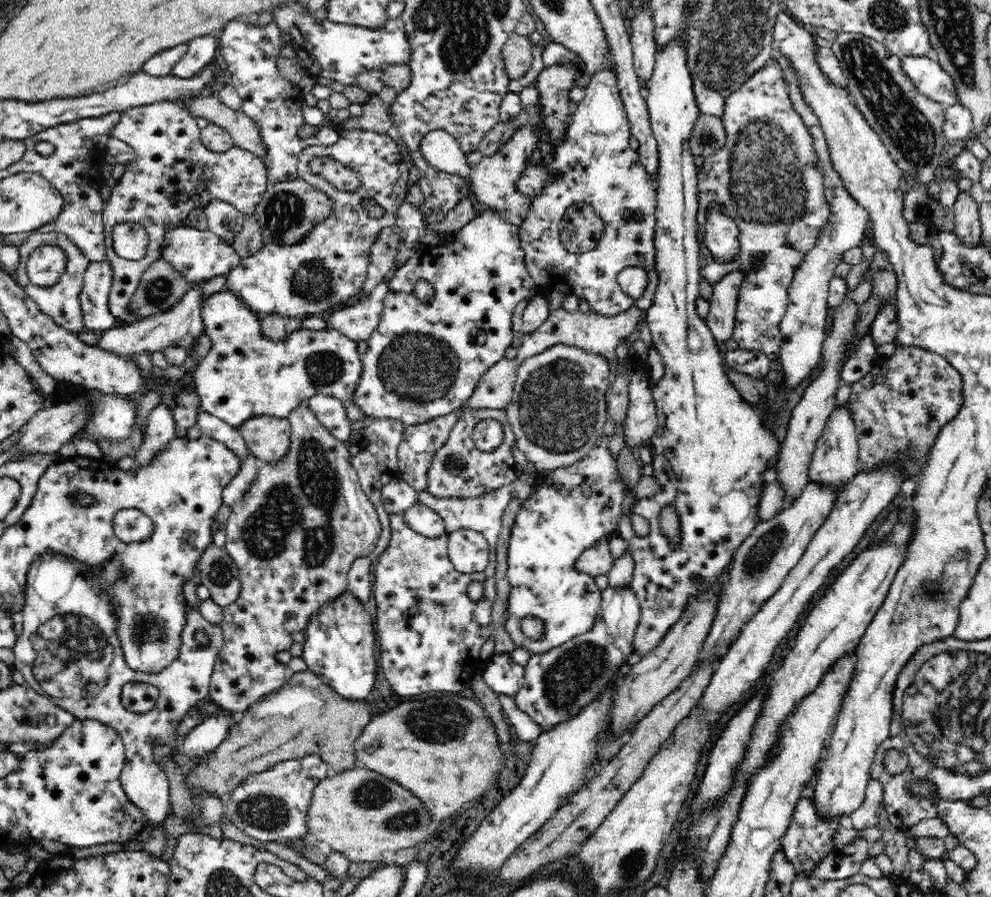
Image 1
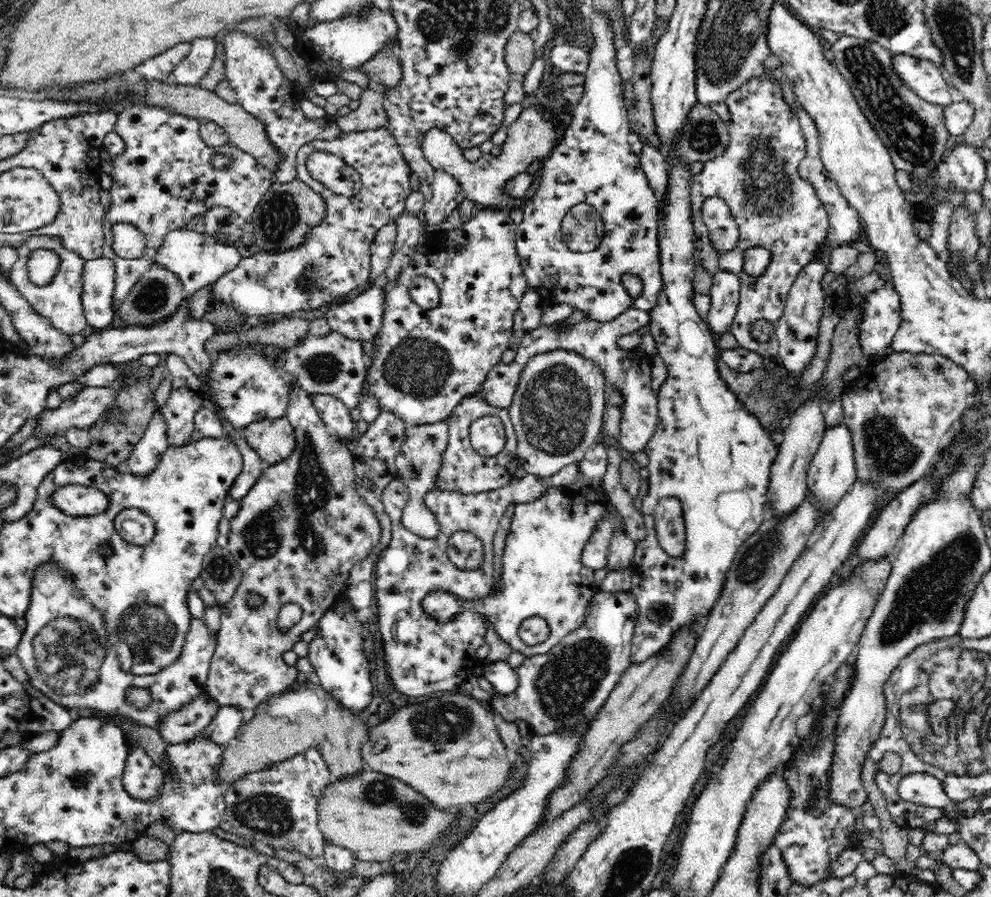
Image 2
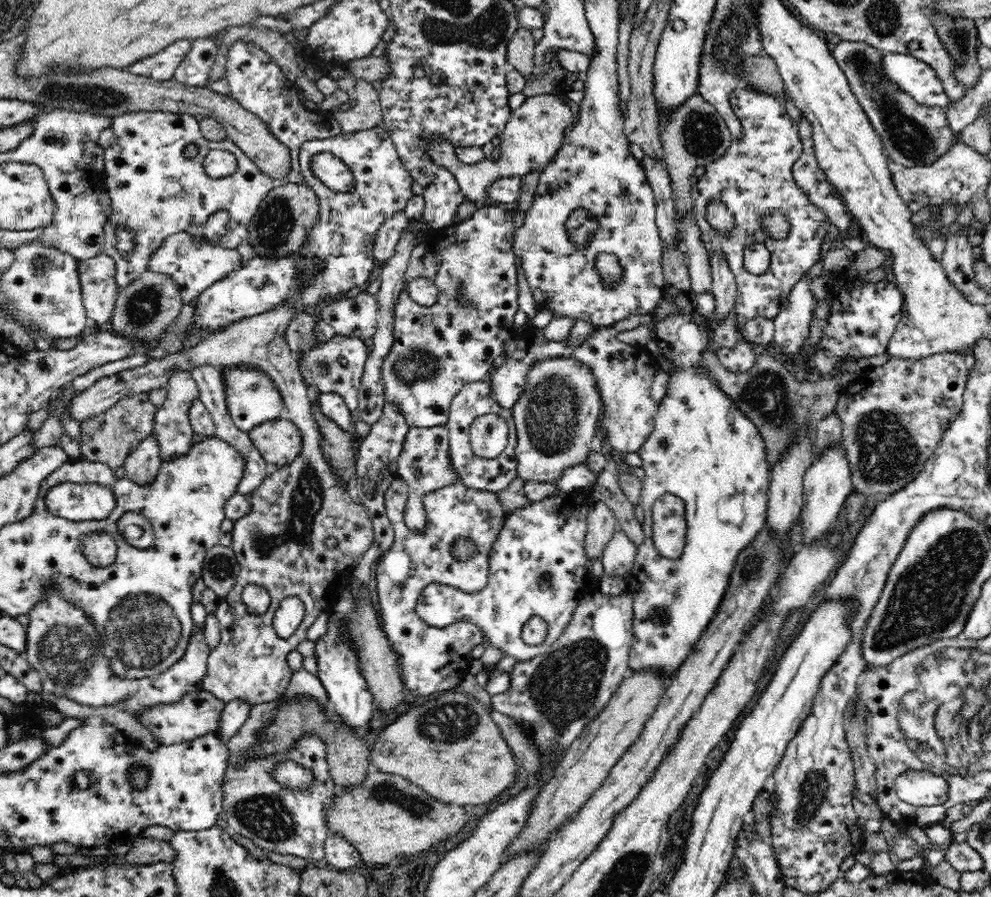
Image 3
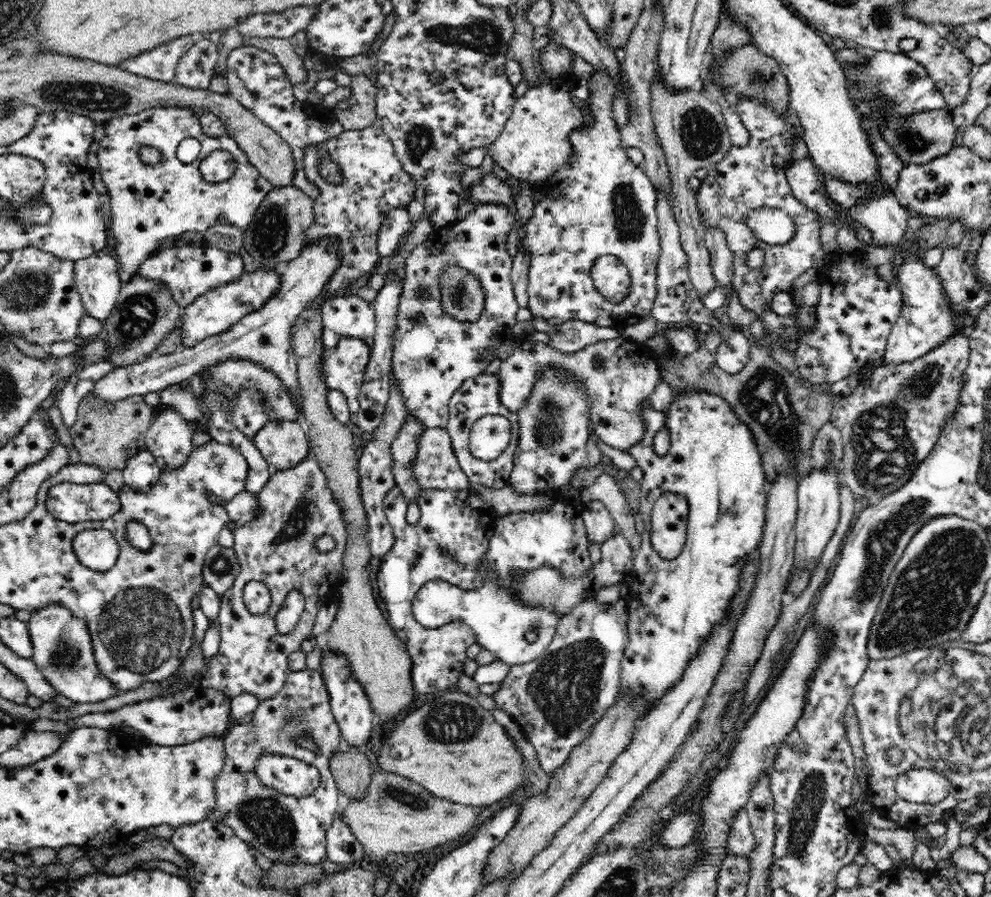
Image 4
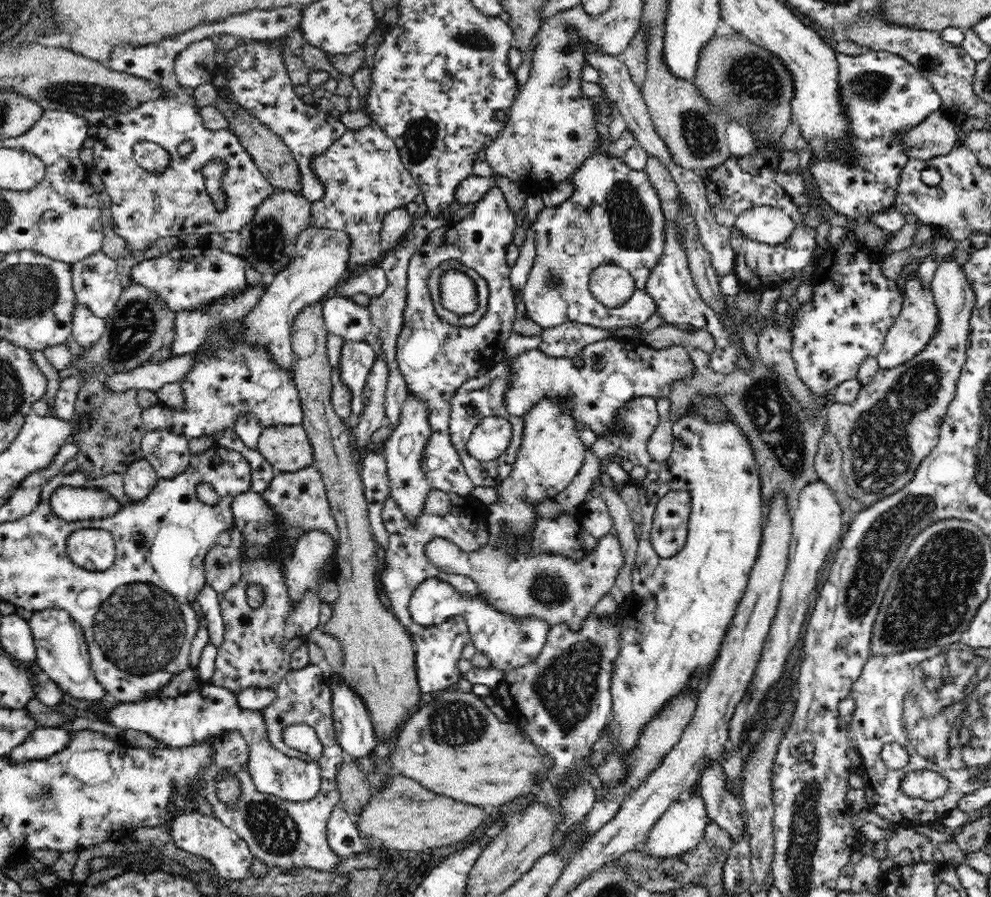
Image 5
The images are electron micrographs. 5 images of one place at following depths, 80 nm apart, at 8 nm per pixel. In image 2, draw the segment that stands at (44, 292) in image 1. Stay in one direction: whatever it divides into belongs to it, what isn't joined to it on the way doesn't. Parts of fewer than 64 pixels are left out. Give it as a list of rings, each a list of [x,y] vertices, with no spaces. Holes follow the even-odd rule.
[[[30,236],[28,240],[21,244],[17,249],[17,261],[13,264],[10,271],[3,274],[4,277],[10,279],[10,283],[22,294],[22,297],[34,307],[34,311],[40,316],[48,319],[54,328],[72,336],[76,333],[87,333],[89,327],[84,314],[81,296],[83,292],[82,274],[85,263],[87,261],[81,259],[74,251],[69,251],[64,247],[64,243],[54,236]],[[34,250],[54,250],[60,258],[60,270],[56,272],[56,276],[52,278],[50,284],[46,286],[36,286],[29,281],[27,273],[27,262]]]

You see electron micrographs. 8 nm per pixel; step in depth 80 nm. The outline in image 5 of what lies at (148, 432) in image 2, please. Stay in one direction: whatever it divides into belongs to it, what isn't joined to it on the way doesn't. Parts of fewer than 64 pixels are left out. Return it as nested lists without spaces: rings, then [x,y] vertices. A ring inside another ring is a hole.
[[[144,457],[130,464],[123,475],[126,504],[136,504],[148,497],[159,481],[156,469]]]

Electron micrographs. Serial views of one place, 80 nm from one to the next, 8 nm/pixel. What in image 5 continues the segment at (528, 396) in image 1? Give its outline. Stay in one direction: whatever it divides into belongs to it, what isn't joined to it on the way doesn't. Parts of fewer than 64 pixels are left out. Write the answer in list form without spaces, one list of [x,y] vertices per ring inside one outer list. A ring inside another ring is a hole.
[[[544,399],[543,402],[536,404],[536,406],[531,408],[528,414],[523,416],[523,419],[523,442],[517,452],[517,457],[512,466],[512,470],[510,471],[510,474],[505,477],[504,480],[501,480],[500,484],[496,486],[496,491],[499,493],[499,500],[495,504],[484,506],[484,520],[486,525],[488,525],[488,544],[482,545],[480,549],[474,552],[462,552],[458,550],[452,542],[445,538],[432,538],[432,540],[426,544],[426,550],[424,550],[424,553],[426,553],[428,561],[434,563],[440,571],[464,575],[472,579],[473,582],[476,583],[477,594],[480,595],[480,598],[484,599],[484,602],[490,603],[496,611],[500,611],[506,615],[512,615],[512,619],[516,619],[516,621],[519,621],[520,619],[536,618],[544,620],[546,624],[552,627],[555,624],[566,623],[566,625],[572,630],[577,631],[582,626],[583,620],[586,619],[588,615],[592,614],[592,609],[595,607],[595,604],[598,603],[600,598],[610,593],[610,590],[612,590],[616,576],[618,576],[619,570],[624,566],[624,551],[622,551],[622,547],[620,547],[620,539],[618,539],[614,533],[598,538],[597,546],[593,551],[592,548],[580,548],[580,560],[572,560],[559,553],[543,552],[543,549],[519,548],[519,542],[523,539],[523,536],[526,535],[526,532],[531,531],[535,527],[536,518],[540,518],[540,515],[536,514],[536,506],[538,506],[542,500],[554,500],[556,498],[555,496],[558,495],[559,492],[562,492],[565,487],[574,480],[574,477],[578,474],[582,464],[584,464],[587,449],[587,446],[582,443],[581,439],[579,439],[580,435],[578,435],[583,428],[581,424],[578,424],[572,415],[564,414],[564,411],[560,410],[560,403],[553,402],[552,399]]]

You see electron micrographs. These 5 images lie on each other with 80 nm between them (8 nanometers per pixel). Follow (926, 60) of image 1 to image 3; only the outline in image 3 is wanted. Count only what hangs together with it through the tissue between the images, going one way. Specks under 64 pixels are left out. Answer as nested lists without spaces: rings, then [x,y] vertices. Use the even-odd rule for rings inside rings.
[[[884,53],[881,71],[892,86],[907,92],[920,105],[946,108],[950,103],[936,71],[914,55]]]

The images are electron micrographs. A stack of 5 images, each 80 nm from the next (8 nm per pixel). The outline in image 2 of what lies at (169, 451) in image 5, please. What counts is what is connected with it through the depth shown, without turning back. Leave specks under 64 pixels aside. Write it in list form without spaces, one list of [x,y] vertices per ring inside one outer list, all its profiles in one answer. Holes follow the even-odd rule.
[[[168,353],[165,370],[172,383],[172,390],[170,398],[160,407],[160,413],[166,419],[168,446],[185,445],[192,441],[194,414],[204,402],[200,379],[176,354]]]

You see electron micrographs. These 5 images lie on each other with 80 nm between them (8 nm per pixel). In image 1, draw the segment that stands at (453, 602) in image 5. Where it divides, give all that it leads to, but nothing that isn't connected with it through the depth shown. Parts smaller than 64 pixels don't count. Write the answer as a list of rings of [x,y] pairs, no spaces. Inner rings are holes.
[[[603,436],[592,447],[588,454],[576,464],[555,469],[552,474],[542,476],[542,486],[536,494],[532,494],[529,500],[522,503],[522,511],[517,514],[507,548],[507,574],[512,590],[508,598],[508,618],[506,618],[506,631],[512,637],[517,647],[524,647],[530,654],[545,653],[552,647],[560,646],[574,636],[580,636],[592,628],[596,620],[598,608],[600,608],[601,591],[598,589],[594,577],[586,572],[576,569],[576,559],[598,542],[604,536],[617,535],[621,516],[627,511],[625,509],[626,499],[624,490],[631,489],[622,479],[618,471],[617,459],[614,459],[612,451],[608,449],[608,438]],[[524,618],[539,618],[544,622],[543,635],[534,640],[522,633],[520,622]]]

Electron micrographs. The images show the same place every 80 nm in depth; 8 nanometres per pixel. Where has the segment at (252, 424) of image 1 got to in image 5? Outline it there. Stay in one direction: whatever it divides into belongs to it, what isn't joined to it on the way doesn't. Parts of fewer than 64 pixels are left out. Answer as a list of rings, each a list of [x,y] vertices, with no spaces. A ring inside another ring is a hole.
[[[302,424],[264,427],[257,449],[276,473],[296,472],[313,462],[313,450]]]

